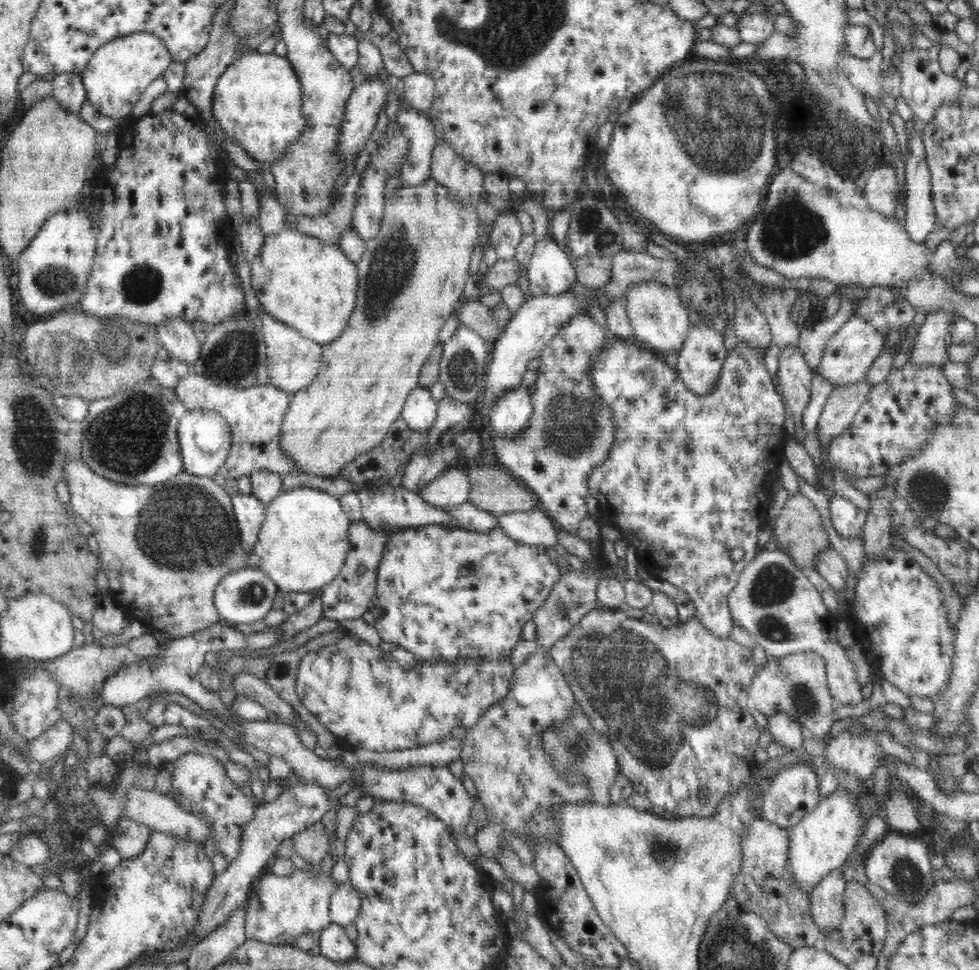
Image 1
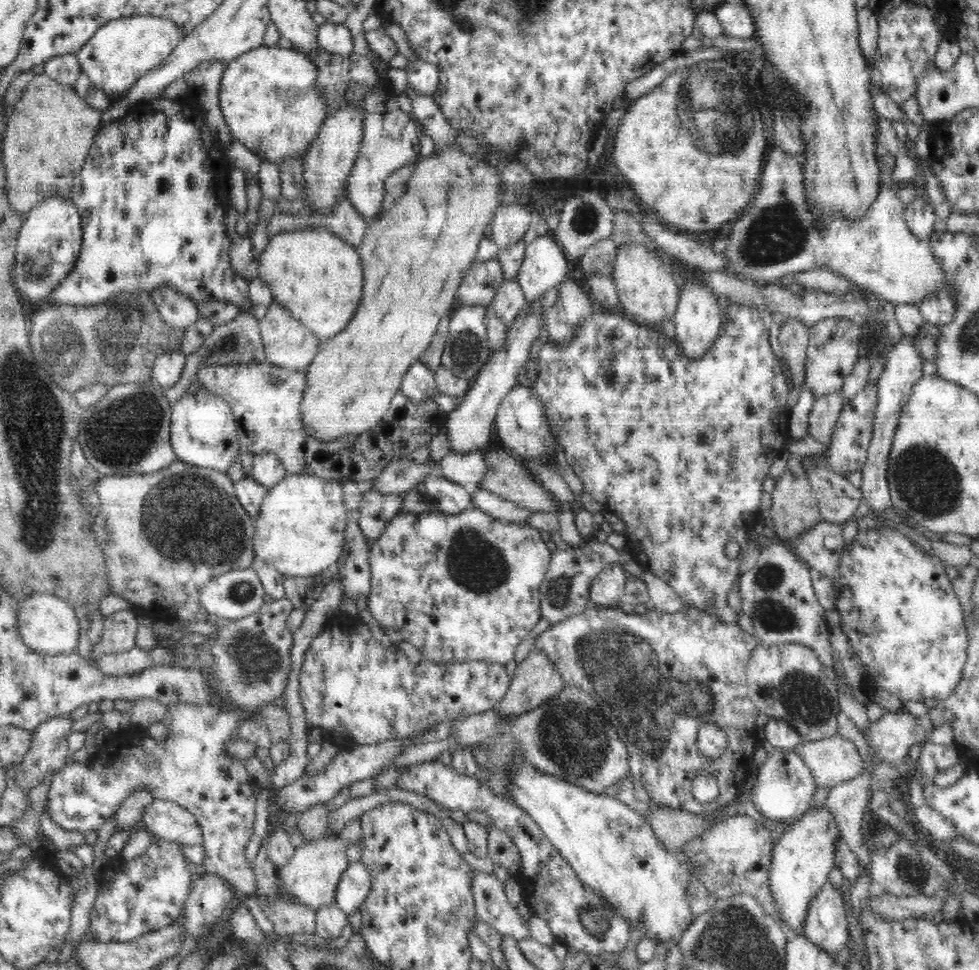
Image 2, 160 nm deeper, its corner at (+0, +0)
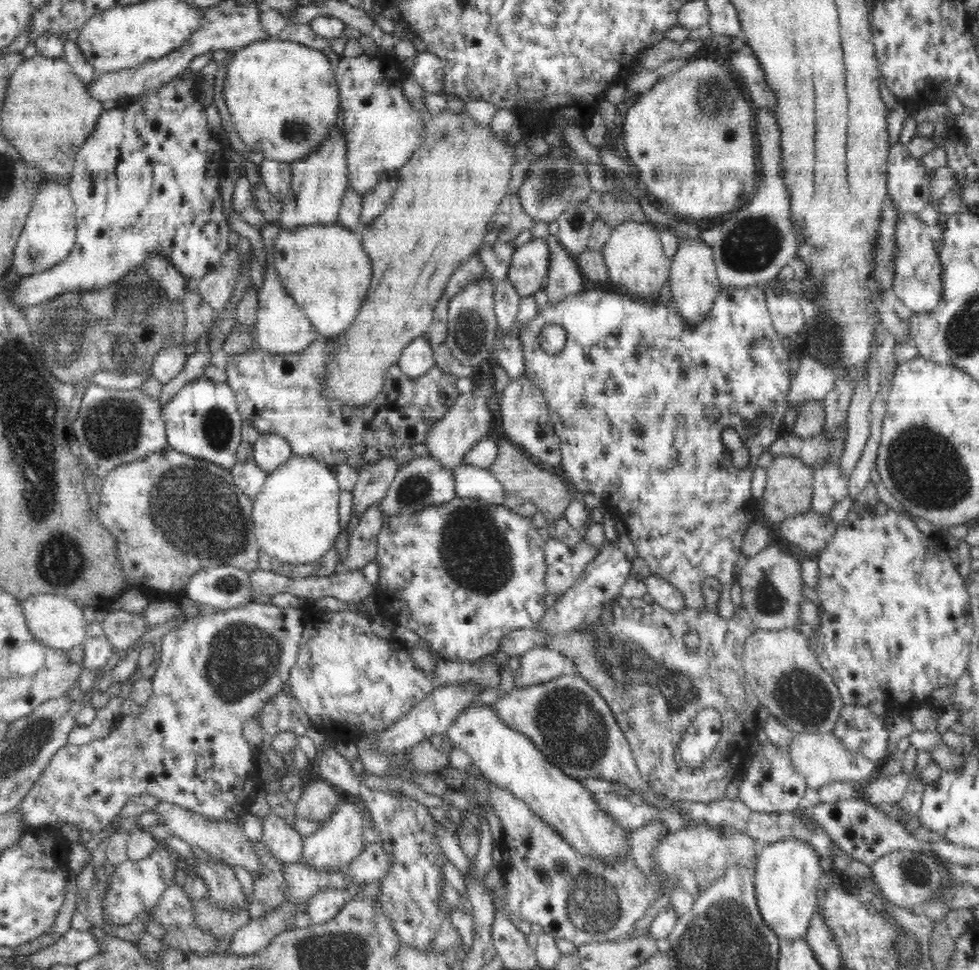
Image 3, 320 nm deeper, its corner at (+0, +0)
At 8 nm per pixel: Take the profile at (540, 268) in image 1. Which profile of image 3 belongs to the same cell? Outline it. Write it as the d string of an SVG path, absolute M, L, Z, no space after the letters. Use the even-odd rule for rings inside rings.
M532 239L512 254L506 279L522 298L533 296L542 284L544 286L549 262L550 249L546 240Z

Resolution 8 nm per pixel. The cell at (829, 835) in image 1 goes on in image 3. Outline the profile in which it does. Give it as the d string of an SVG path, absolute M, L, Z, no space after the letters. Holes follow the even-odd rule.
M796 838L761 846L754 860L754 884L757 905L764 924L777 934L780 942L805 938L817 906L817 894L823 880L822 855L807 842Z

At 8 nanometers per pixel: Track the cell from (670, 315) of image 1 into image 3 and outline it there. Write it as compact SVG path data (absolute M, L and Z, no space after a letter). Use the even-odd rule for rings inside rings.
M629 220L617 224L611 230L610 238L604 244L601 253L608 267L610 286L620 293L642 300L658 298L662 285L669 281L671 260L664 253L660 228L649 220L642 222Z

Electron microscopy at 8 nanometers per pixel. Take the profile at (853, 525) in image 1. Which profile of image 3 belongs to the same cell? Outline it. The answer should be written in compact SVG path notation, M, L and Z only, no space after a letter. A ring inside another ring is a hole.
M838 464L824 465L814 471L811 510L828 513L836 502L848 497L848 480L850 475L842 474Z

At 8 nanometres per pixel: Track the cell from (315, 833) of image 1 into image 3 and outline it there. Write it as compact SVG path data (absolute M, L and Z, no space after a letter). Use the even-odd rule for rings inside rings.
M324 779L309 781L303 788L295 812L306 820L322 821L328 818L333 806L343 795Z

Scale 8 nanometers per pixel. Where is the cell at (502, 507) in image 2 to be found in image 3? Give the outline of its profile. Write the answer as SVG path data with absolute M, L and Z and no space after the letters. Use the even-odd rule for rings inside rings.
M462 462L452 469L454 490L458 497L476 497L488 505L501 505L505 490L489 468Z

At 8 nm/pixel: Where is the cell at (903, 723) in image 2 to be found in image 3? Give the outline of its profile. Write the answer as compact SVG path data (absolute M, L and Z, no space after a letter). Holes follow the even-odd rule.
M844 705L840 711L840 718L832 732L848 750L864 755L875 763L884 764L890 759L888 752L888 727L884 719L874 713L869 713L868 708L862 705Z

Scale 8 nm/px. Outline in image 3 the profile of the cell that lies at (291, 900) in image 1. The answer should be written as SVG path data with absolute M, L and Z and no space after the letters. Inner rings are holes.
M343 796L341 801L333 806L326 822L305 837L304 850L299 860L321 872L334 872L337 868L343 870L342 868L347 867L365 849L362 837L364 825L369 825L364 809L358 809L356 803L348 802Z

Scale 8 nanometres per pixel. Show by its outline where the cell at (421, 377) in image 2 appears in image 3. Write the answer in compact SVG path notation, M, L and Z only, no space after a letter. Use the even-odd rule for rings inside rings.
M420 335L411 340L400 353L398 363L406 377L412 378L422 376L429 368L432 368L435 364L434 349L426 336Z

